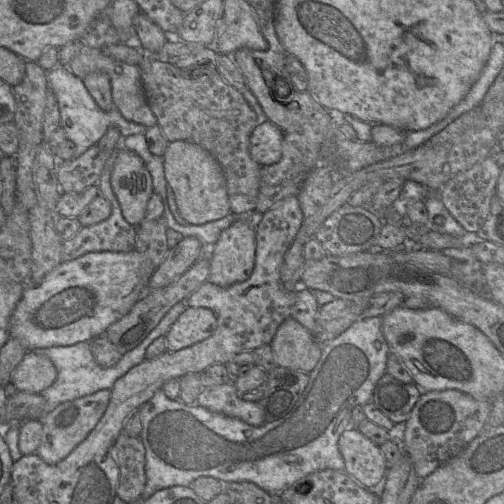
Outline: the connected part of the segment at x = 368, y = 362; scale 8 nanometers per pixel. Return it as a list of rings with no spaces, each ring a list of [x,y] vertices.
[[[382,316],[359,319],[329,342],[322,344],[322,354],[309,373],[309,382],[289,413],[276,421],[259,427],[237,418],[212,412],[198,404],[187,405],[180,399],[168,398],[162,389],[155,392],[140,408],[142,431],[140,438],[145,447],[146,485],[141,501],[155,492],[173,486],[190,486],[202,476],[214,477],[222,483],[251,482],[271,495],[278,495],[307,474],[321,470],[345,471],[338,448],[340,435],[352,427],[352,410],[372,402],[373,390],[387,372],[389,345],[382,333]]]

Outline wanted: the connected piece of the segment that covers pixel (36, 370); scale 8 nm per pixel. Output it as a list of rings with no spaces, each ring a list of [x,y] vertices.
[[[27,351],[12,373],[11,383],[20,392],[41,393],[57,378],[52,361],[34,351]]]

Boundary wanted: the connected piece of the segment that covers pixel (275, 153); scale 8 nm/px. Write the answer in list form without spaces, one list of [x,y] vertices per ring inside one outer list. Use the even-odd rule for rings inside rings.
[[[270,121],[260,122],[250,136],[251,158],[260,166],[279,162],[282,157],[284,132]]]

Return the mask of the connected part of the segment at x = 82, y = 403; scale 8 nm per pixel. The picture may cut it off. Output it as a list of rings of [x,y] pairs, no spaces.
[[[100,390],[72,401],[60,404],[40,420],[43,425],[41,443],[37,455],[47,464],[54,465],[66,458],[95,428],[105,413],[111,398],[110,390]]]

